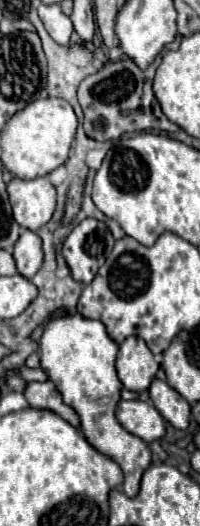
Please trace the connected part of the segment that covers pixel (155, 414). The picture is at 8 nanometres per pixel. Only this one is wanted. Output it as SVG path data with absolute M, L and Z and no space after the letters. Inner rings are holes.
M120 400L116 408L118 422L134 436L142 438L144 442L160 440L166 434L164 418L160 412L142 400Z

